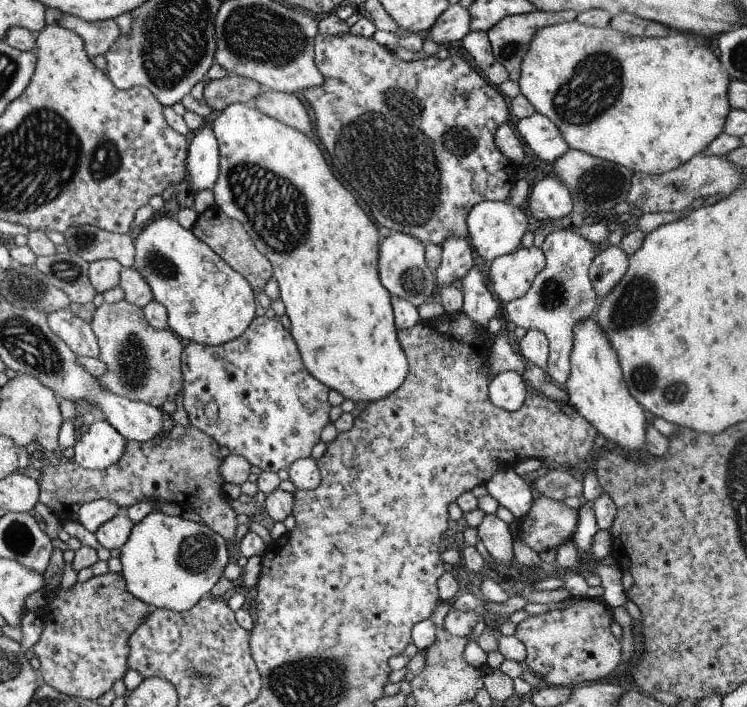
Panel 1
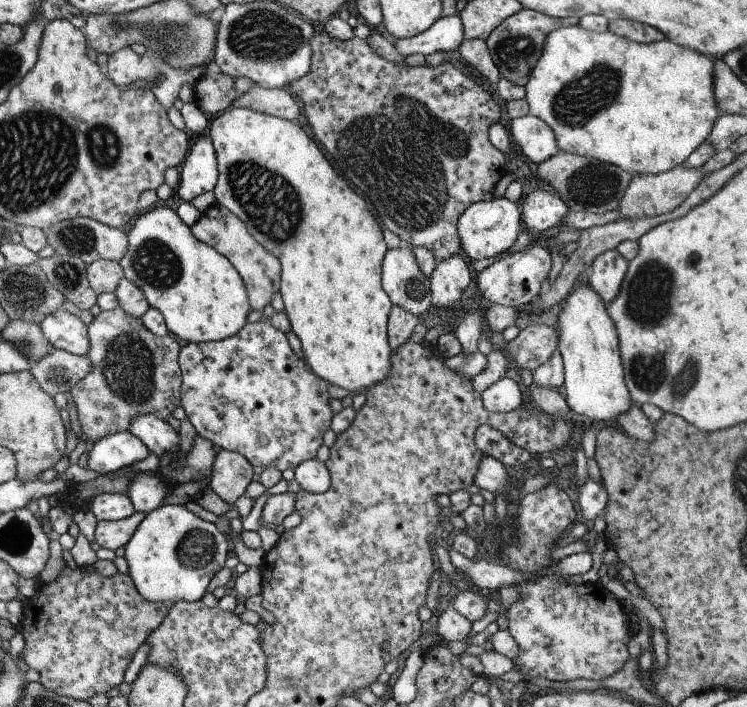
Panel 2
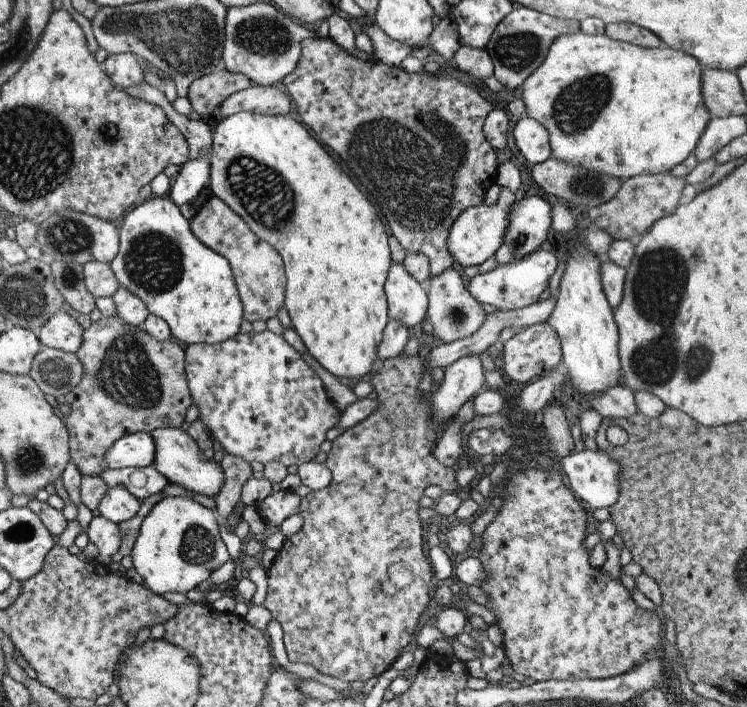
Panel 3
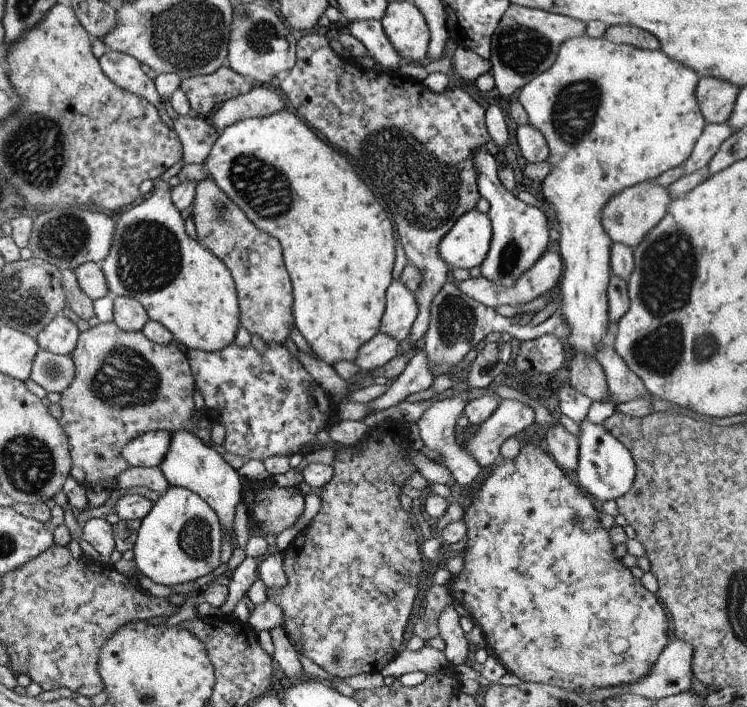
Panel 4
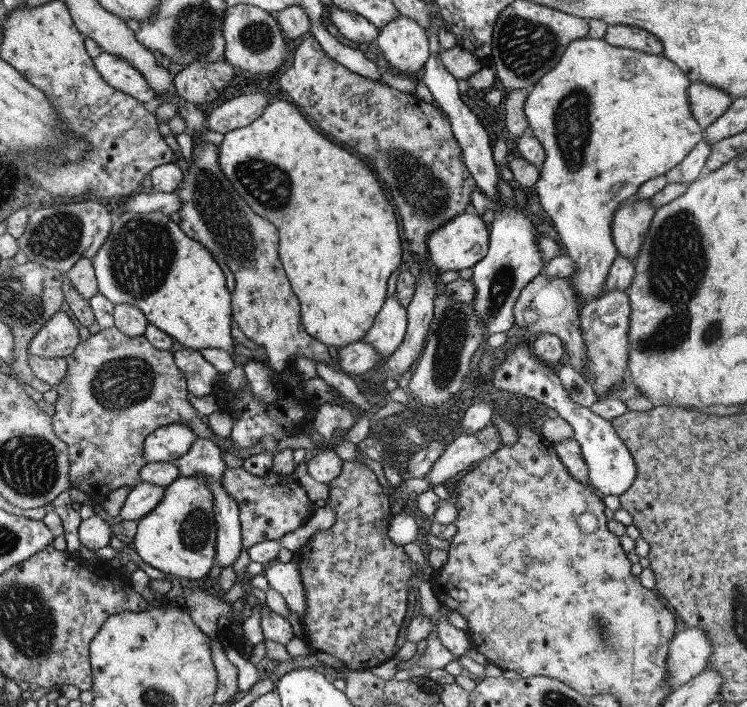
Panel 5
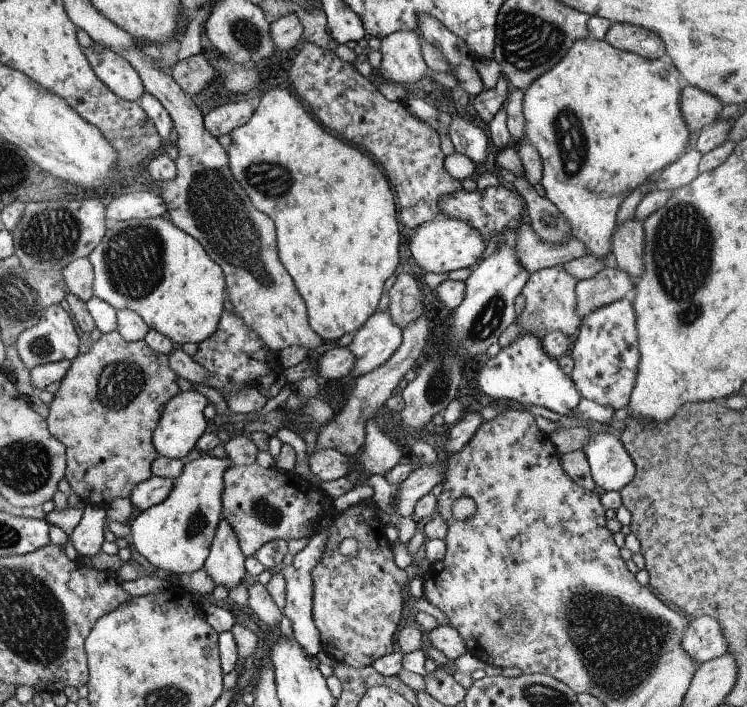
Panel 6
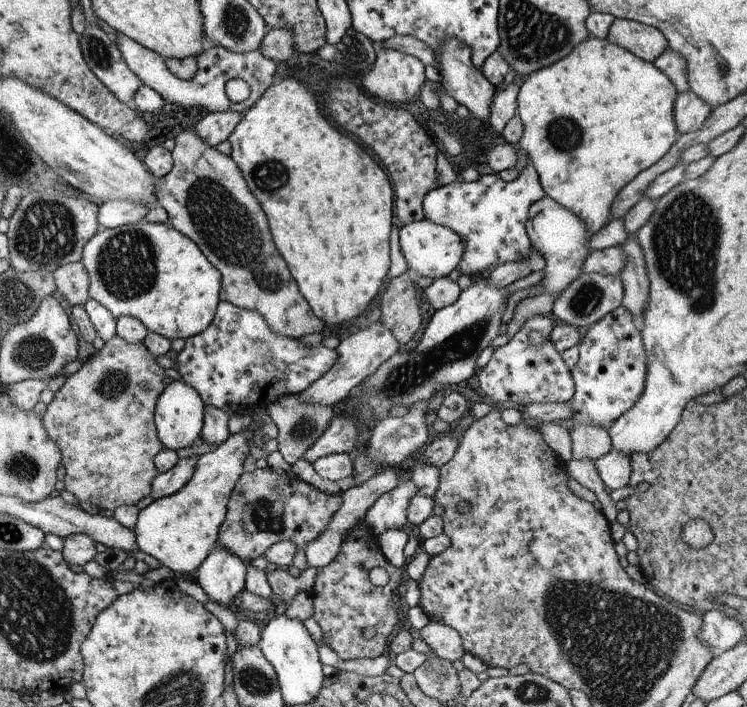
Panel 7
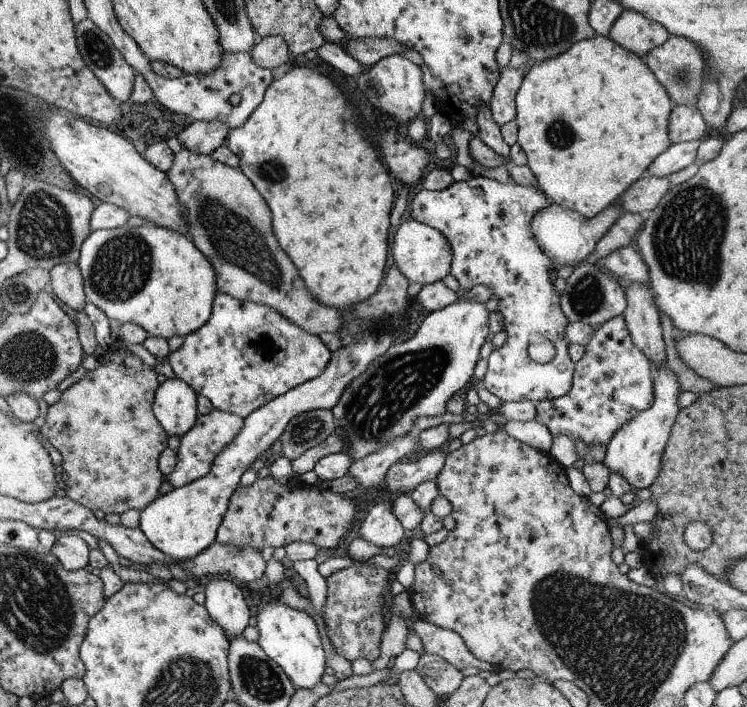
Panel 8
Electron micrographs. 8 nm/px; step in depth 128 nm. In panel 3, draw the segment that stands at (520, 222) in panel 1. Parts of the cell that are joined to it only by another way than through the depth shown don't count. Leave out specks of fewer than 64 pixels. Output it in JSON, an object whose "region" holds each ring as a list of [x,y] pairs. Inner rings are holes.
{"region":[[[500,186],[498,200],[495,206],[486,206],[484,204],[476,207],[469,207],[463,210],[461,214],[451,224],[447,238],[446,249],[453,257],[455,266],[461,269],[465,266],[479,266],[485,262],[489,256],[493,256],[495,250],[502,243],[503,233],[508,225],[508,214],[510,204],[515,200],[513,191],[509,188]]]}

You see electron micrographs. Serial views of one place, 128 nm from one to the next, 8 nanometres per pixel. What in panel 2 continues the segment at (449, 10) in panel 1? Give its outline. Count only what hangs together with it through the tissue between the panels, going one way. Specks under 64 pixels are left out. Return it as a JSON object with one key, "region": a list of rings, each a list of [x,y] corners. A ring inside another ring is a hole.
{"region":[[[457,13],[439,17],[427,30],[406,39],[393,40],[392,46],[401,56],[409,54],[431,54],[455,50],[463,40],[463,31]]]}

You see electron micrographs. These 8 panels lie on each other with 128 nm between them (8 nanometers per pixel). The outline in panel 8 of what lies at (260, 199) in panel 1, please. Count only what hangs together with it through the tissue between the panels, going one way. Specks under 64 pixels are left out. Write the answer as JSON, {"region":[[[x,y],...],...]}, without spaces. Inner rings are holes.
{"region":[[[294,67],[281,78],[273,79],[267,86],[261,99],[261,102],[251,111],[247,120],[237,128],[228,131],[225,143],[227,148],[238,158],[238,167],[240,171],[248,178],[248,181],[255,187],[255,190],[263,196],[271,210],[271,231],[277,238],[281,250],[291,258],[299,276],[303,279],[304,285],[308,291],[320,302],[328,307],[336,308],[340,311],[343,306],[352,306],[355,303],[365,301],[376,290],[383,280],[383,270],[385,270],[385,260],[387,260],[387,248],[389,232],[389,210],[393,200],[393,188],[391,180],[383,164],[377,158],[375,148],[363,134],[363,130],[357,124],[357,117],[353,105],[348,103],[343,97],[339,88],[333,82],[319,71],[308,67]]]}

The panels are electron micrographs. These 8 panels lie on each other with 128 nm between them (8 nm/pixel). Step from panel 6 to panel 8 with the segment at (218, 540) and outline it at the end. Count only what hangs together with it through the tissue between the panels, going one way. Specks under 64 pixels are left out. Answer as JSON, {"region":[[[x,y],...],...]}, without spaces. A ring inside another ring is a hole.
{"region":[[[211,577],[201,582],[205,587],[204,607],[228,642],[241,636],[249,624],[249,610],[241,590],[227,577]]]}

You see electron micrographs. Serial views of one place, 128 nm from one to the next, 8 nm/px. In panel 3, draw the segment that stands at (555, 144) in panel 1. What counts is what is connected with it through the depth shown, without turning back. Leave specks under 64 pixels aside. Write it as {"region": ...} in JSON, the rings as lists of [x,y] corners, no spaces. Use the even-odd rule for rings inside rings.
{"region":[[[525,115],[513,126],[513,140],[529,164],[539,164],[550,157],[548,132],[539,122]]]}

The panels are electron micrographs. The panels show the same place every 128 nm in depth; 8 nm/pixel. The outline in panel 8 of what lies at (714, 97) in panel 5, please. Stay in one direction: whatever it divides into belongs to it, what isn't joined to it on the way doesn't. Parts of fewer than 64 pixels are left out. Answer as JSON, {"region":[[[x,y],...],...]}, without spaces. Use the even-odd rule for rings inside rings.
{"region":[[[675,105],[670,110],[666,135],[669,142],[697,141],[703,138],[707,127],[696,107]]]}

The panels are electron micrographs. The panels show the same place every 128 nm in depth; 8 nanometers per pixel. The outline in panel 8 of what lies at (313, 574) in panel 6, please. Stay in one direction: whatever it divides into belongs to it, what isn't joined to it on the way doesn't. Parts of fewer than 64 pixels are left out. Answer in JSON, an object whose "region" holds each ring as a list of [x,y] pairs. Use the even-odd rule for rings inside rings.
{"region":[[[354,561],[353,566],[341,569],[326,580],[326,603],[324,606],[322,620],[326,628],[326,635],[330,640],[337,655],[347,660],[365,659],[375,660],[380,653],[380,636],[384,629],[383,616],[381,615],[381,604],[385,606],[385,598],[382,598],[389,583],[388,571],[377,567],[365,566],[365,562]]]}

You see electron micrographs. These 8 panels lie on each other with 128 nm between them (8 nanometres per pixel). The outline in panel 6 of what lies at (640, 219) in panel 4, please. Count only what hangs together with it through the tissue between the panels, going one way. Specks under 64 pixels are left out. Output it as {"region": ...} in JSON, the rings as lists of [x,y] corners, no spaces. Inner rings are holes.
{"region":[[[635,218],[622,222],[610,238],[610,252],[617,266],[632,280],[637,280],[644,271],[644,234],[642,221]]]}

